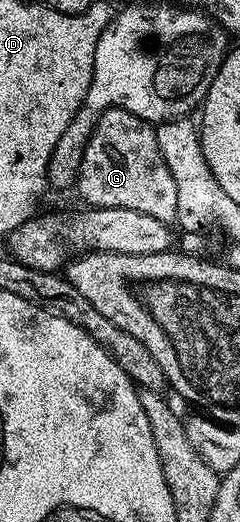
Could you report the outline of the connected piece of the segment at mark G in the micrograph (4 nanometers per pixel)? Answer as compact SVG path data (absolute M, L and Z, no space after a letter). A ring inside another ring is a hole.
M109 107L103 111L94 127L92 137L84 149L84 161L78 174L76 191L82 194L83 204L91 208L119 207L120 209L136 209L136 213L148 213L148 217L156 217L156 221L173 224L178 218L176 213L176 181L172 181L172 173L160 153L160 145L156 141L156 130L140 117L128 113L123 107Z

